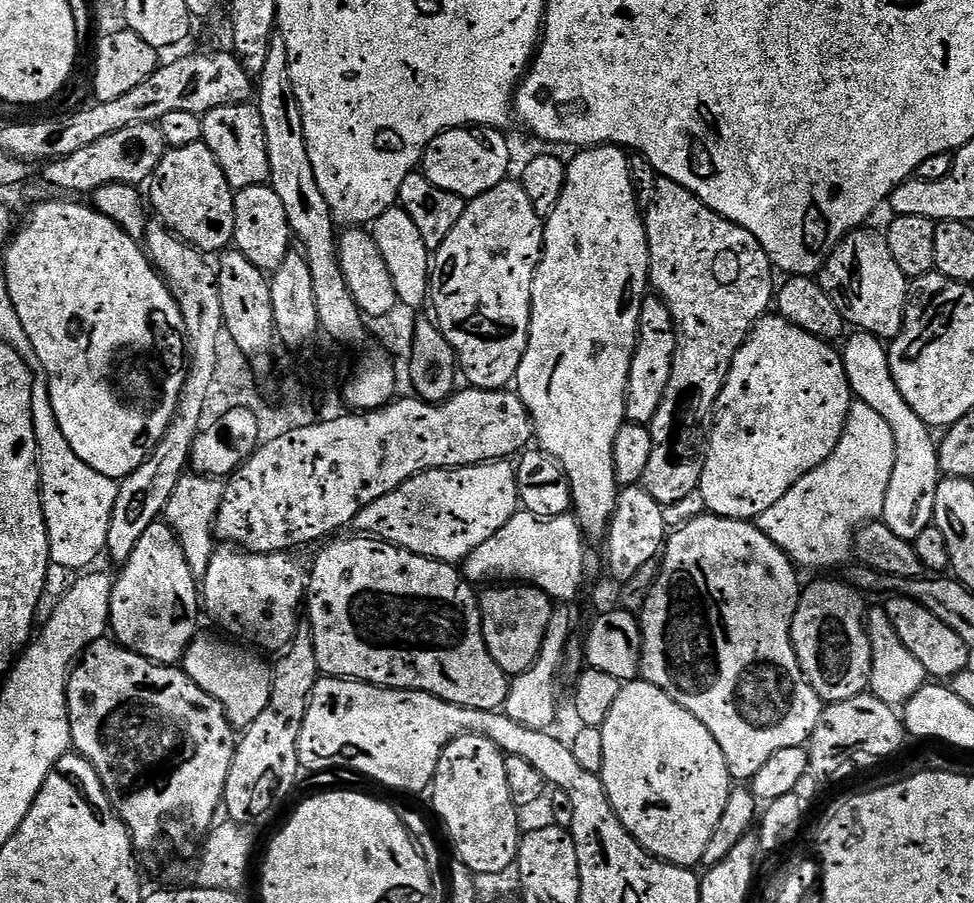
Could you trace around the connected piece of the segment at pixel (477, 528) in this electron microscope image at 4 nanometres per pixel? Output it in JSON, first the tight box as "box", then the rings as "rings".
{"box":[354,460,520,566],"rings":[[[489,460],[487,464],[471,464],[465,468],[435,468],[433,472],[423,472],[398,486],[390,494],[370,502],[356,515],[354,528],[359,535],[373,540],[385,540],[399,548],[410,550],[431,560],[445,560],[453,566],[459,565],[486,538],[494,538],[506,522],[515,516],[520,504],[516,485],[516,470],[508,460]]]}

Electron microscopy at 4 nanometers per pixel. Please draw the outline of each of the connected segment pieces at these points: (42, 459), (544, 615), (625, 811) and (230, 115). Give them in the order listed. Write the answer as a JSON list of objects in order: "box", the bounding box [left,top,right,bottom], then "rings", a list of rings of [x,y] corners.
[{"box":[32,381,119,569],"rings":[[[32,381],[32,421],[40,466],[40,501],[48,531],[48,555],[55,567],[57,564],[60,568],[87,569],[95,565],[92,563],[106,549],[119,483],[106,478],[106,474],[98,474],[98,470],[90,470],[90,466],[70,450],[66,434],[62,434],[58,418],[54,418],[54,406],[50,406],[48,384]]]},{"box":[479,583,554,677],"rings":[[[513,583],[511,586],[492,586],[479,593],[482,634],[490,658],[509,677],[521,676],[538,658],[542,650],[542,638],[546,638],[546,626],[550,626],[554,601],[542,590],[530,584]]]},{"box":[598,678,734,869],"rings":[[[643,678],[629,680],[621,687],[618,699],[599,730],[602,734],[602,770],[598,775],[622,826],[626,826],[628,833],[650,855],[680,868],[695,869],[704,859],[706,845],[714,838],[714,830],[718,830],[722,810],[726,810],[726,798],[734,787],[722,746],[714,742],[714,734],[710,734],[690,710],[678,706],[666,690],[658,690],[658,686]]]},{"box":[203,103,270,190],"rings":[[[255,103],[231,104],[211,108],[204,113],[203,143],[218,158],[218,166],[233,190],[268,184],[270,154],[266,150],[266,130],[262,130],[262,114]]]}]

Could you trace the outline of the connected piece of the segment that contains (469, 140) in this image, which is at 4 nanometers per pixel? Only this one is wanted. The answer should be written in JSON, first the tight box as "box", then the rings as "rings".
{"box":[422,126,512,201],"rings":[[[483,126],[451,128],[449,132],[438,134],[434,142],[424,152],[422,171],[434,186],[450,190],[465,201],[480,196],[486,190],[494,190],[506,179],[509,179],[508,167],[512,164],[512,152],[508,149],[508,140],[503,131]]]}

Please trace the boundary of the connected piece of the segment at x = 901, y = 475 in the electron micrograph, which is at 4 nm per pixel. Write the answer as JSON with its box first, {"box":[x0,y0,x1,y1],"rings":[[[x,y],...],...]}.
{"box":[842,334,942,542],"rings":[[[852,334],[843,341],[842,355],[848,385],[852,387],[853,397],[859,403],[870,406],[886,422],[890,422],[890,430],[894,433],[894,474],[890,474],[890,487],[886,490],[886,506],[882,523],[898,538],[914,542],[922,530],[933,527],[934,494],[938,494],[938,486],[942,479],[940,470],[940,450],[933,429],[902,398],[902,390],[894,382],[890,374],[888,348],[879,336]]]}

